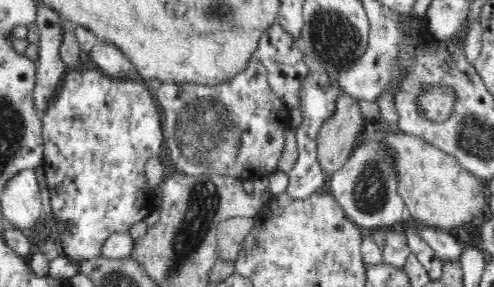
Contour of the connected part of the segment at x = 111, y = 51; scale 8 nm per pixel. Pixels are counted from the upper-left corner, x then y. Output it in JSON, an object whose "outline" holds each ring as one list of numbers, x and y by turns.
{"outline":[[98,41,89,51,90,57,107,76,123,79,132,69,132,63,114,44]]}

